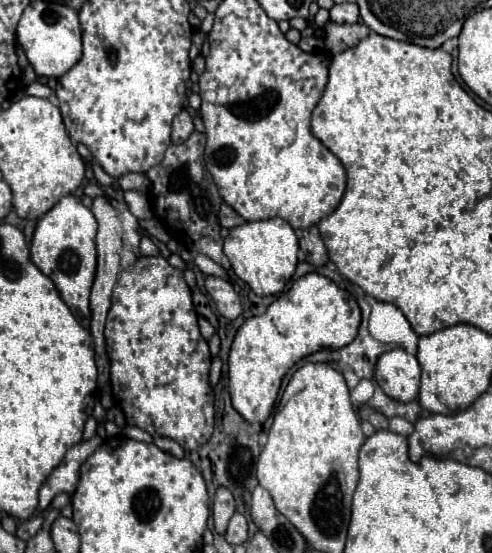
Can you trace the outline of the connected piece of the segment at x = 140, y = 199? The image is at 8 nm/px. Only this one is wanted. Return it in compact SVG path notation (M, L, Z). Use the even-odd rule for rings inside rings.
M124 191L124 201L130 209L130 213L138 219L150 219L154 217L152 213L152 207L150 207L150 201L144 193L138 193L138 191Z

